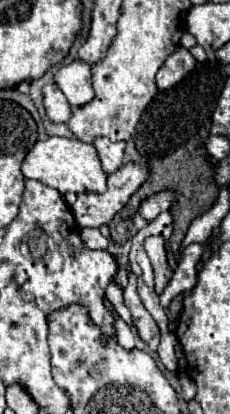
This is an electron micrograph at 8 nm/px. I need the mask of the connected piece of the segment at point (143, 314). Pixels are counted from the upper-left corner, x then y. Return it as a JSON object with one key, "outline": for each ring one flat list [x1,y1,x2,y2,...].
{"outline":[[133,271,129,273,129,285,123,289,123,299,125,299,125,305,129,307,129,311,133,315,133,325,137,329,139,337,143,341,151,341,159,333,159,327,155,325,153,317,143,307,139,295,137,295,137,275]]}

